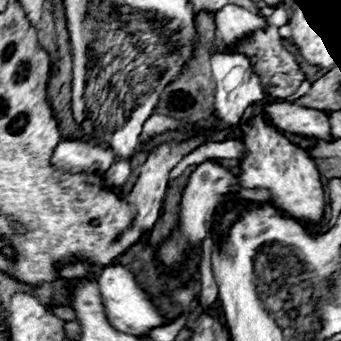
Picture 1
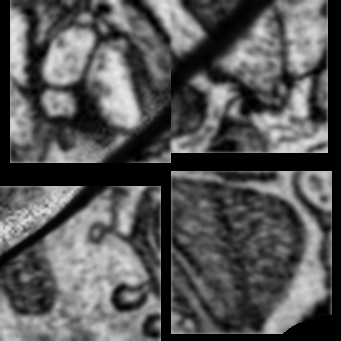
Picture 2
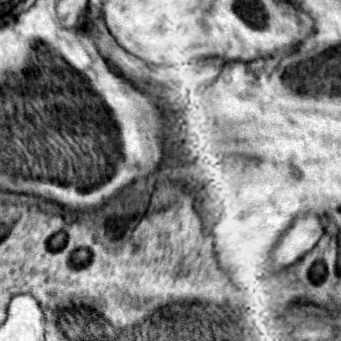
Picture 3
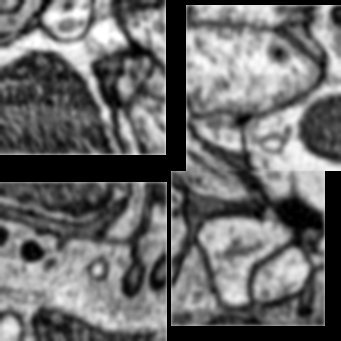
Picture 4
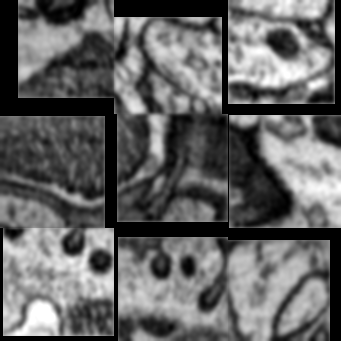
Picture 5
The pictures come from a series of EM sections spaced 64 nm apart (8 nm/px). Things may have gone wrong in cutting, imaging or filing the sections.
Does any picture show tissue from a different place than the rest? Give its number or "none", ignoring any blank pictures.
none

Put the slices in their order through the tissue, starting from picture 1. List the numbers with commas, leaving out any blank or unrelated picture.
1, 2, 4, 5, 3

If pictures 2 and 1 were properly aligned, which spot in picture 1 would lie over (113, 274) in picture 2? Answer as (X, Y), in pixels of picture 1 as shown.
(26, 147)

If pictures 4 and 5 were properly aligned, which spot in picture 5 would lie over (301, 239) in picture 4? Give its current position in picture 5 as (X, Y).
(321, 264)

